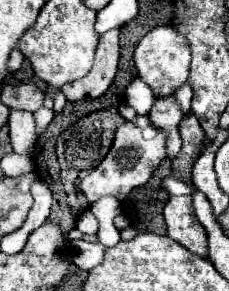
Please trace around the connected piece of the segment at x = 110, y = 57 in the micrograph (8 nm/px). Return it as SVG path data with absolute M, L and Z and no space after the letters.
M110 30L104 36L100 36L92 70L84 78L62 86L66 100L78 102L84 98L100 98L110 88L116 76L118 58L120 58L120 30Z

